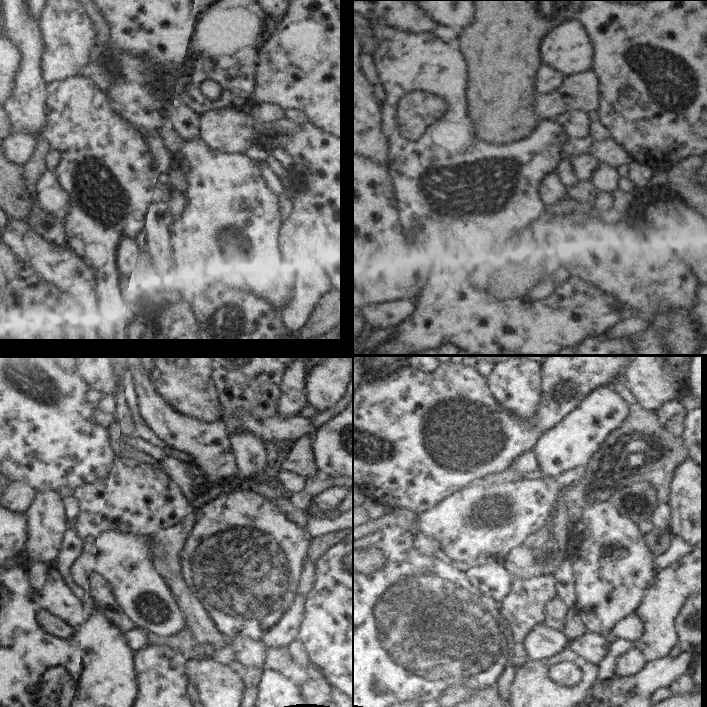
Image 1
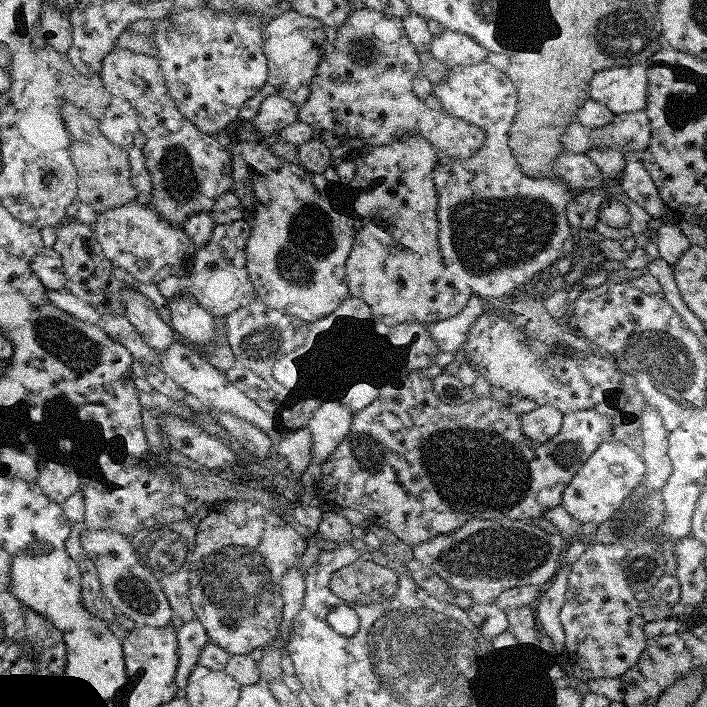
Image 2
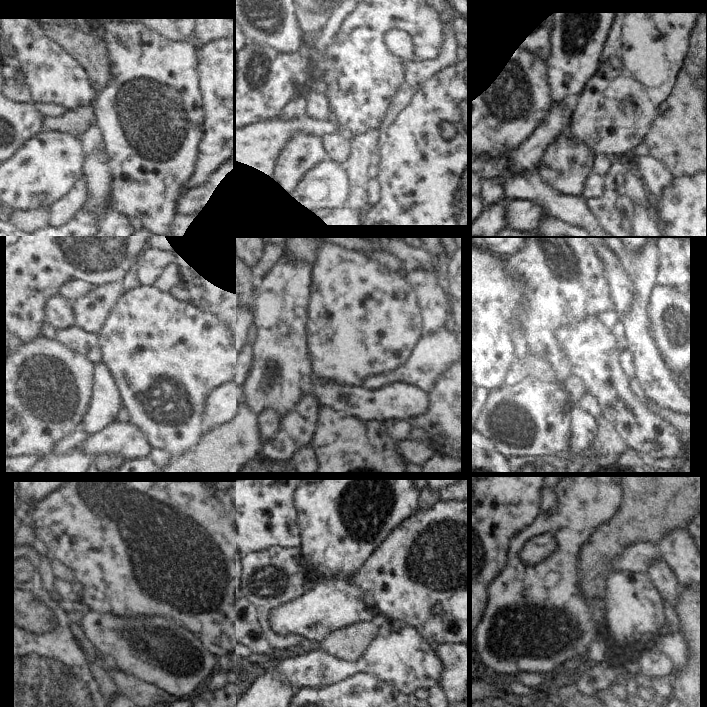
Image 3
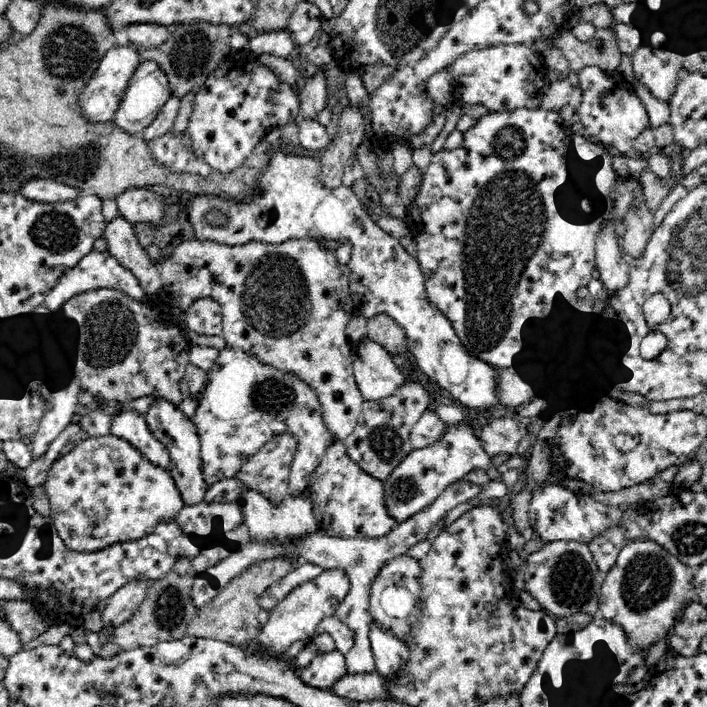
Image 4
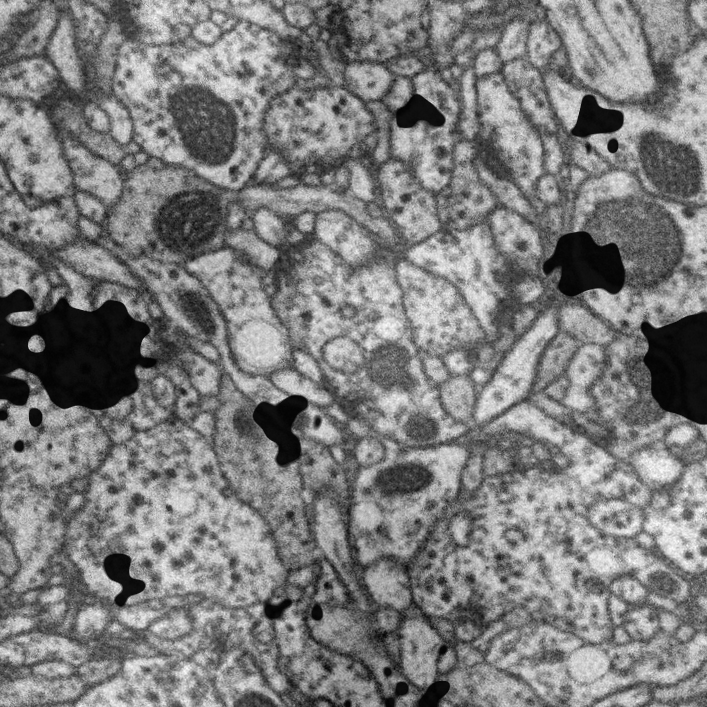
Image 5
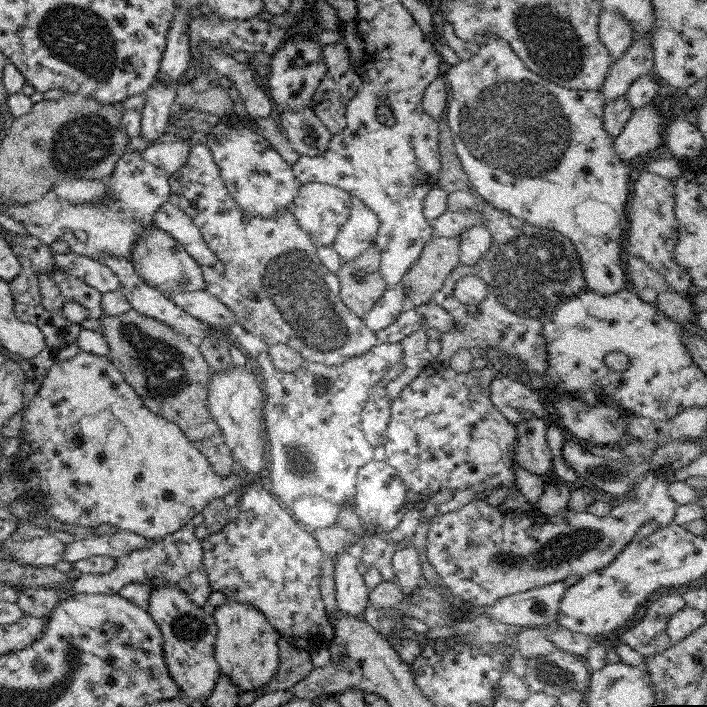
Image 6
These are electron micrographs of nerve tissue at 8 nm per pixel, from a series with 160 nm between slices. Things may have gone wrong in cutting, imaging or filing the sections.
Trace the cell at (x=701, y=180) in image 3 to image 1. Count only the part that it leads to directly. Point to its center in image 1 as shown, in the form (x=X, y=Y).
(x=60, y=267)

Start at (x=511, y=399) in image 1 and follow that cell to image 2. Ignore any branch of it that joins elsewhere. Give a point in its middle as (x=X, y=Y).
(x=538, y=427)

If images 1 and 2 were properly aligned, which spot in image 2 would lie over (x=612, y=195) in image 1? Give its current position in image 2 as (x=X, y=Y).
(x=645, y=244)

